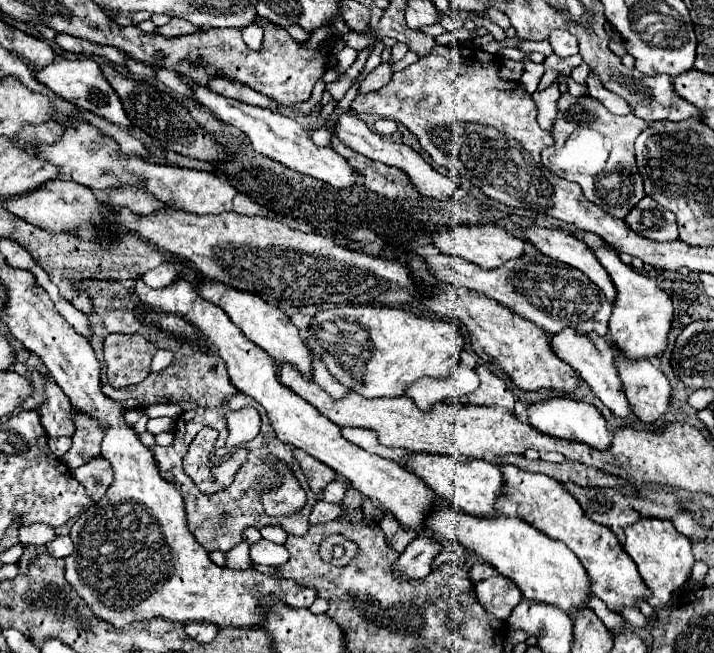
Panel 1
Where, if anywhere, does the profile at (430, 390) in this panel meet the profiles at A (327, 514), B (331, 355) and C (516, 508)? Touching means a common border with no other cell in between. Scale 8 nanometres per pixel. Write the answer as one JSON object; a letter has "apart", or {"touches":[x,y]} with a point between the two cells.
{"A":"apart","B":{"touches":[431,376]},"C":"apart"}

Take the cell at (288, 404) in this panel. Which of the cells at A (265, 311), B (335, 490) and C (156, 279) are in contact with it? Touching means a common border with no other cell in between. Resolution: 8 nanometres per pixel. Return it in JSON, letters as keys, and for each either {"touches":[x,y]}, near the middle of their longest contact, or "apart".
{"A":{"touches":[237,325]},"B":{"touches":[344,480]},"C":{"touches":[154,287]}}

